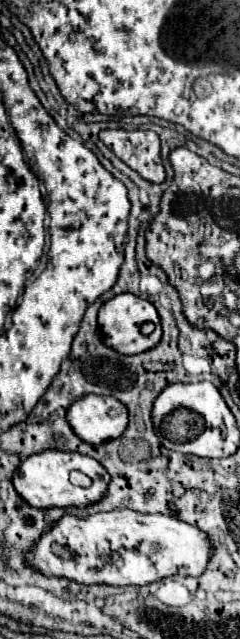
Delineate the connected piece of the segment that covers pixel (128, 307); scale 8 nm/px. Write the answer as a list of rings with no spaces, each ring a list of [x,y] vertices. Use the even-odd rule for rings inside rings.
[[[120,293],[116,297],[112,297],[110,301],[106,301],[100,311],[98,311],[98,325],[100,325],[100,337],[102,343],[122,355],[138,355],[144,353],[148,349],[152,349],[160,339],[162,339],[162,327],[160,327],[160,317],[154,309],[154,305],[146,299],[140,299],[138,295],[132,293]],[[152,321],[156,325],[154,333],[150,335],[142,335],[140,333],[140,325]]]

